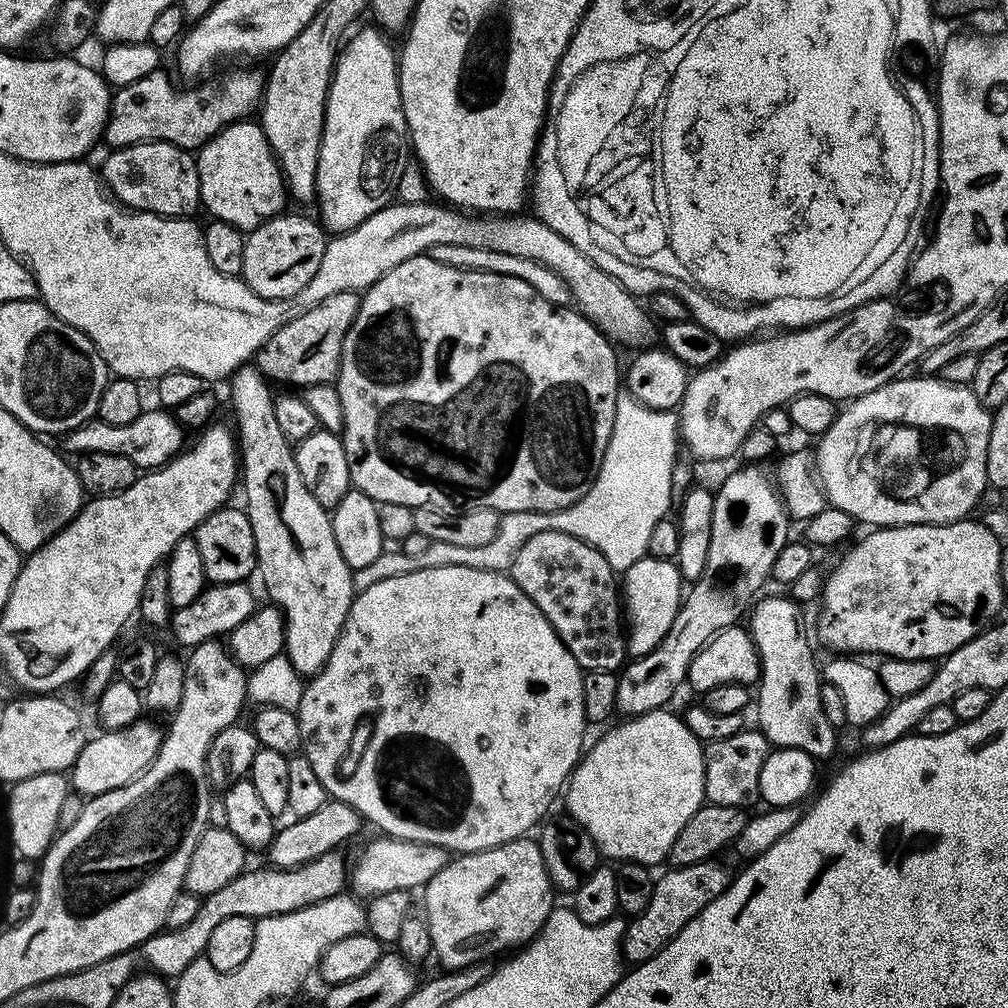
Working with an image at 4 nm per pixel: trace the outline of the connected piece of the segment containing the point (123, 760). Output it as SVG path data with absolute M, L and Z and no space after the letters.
M147 718L134 721L132 725L116 731L101 731L101 736L85 739L84 749L78 754L78 758L73 762L70 769L70 784L77 793L84 798L101 796L110 790L118 790L126 786L131 780L136 780L154 762L154 758L160 749L162 739L162 728L156 724L151 724Z

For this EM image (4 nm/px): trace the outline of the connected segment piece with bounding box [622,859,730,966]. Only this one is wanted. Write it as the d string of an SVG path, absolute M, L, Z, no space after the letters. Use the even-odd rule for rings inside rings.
M715 859L703 860L681 868L669 867L665 876L655 877L654 894L650 894L650 903L646 910L627 921L622 941L622 956L629 965L644 964L652 956L657 956L693 918L714 898L724 893L730 883L730 875Z

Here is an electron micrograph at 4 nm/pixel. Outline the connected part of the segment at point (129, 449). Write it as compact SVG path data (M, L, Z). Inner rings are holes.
M145 410L134 422L126 422L126 426L110 426L99 418L93 418L87 424L63 433L63 451L83 454L97 452L98 454L122 454L122 458L130 458L138 470L155 470L164 467L169 460L185 447L185 429L180 427L175 415L168 410Z

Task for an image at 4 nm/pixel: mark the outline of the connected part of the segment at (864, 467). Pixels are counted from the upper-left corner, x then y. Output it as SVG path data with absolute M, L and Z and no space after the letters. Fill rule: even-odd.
M913 374L909 380L893 378L880 388L870 390L870 394L855 397L847 405L848 409L841 411L836 421L819 437L817 448L814 448L814 463L816 475L824 487L827 503L833 508L846 510L853 521L872 524L876 528L895 528L898 524L952 524L955 520L962 520L973 515L972 507L981 503L988 488L986 478L986 454L990 446L990 430L992 429L992 412L984 407L982 401L972 392L971 387L962 384L947 384L945 380L936 376L921 376Z

